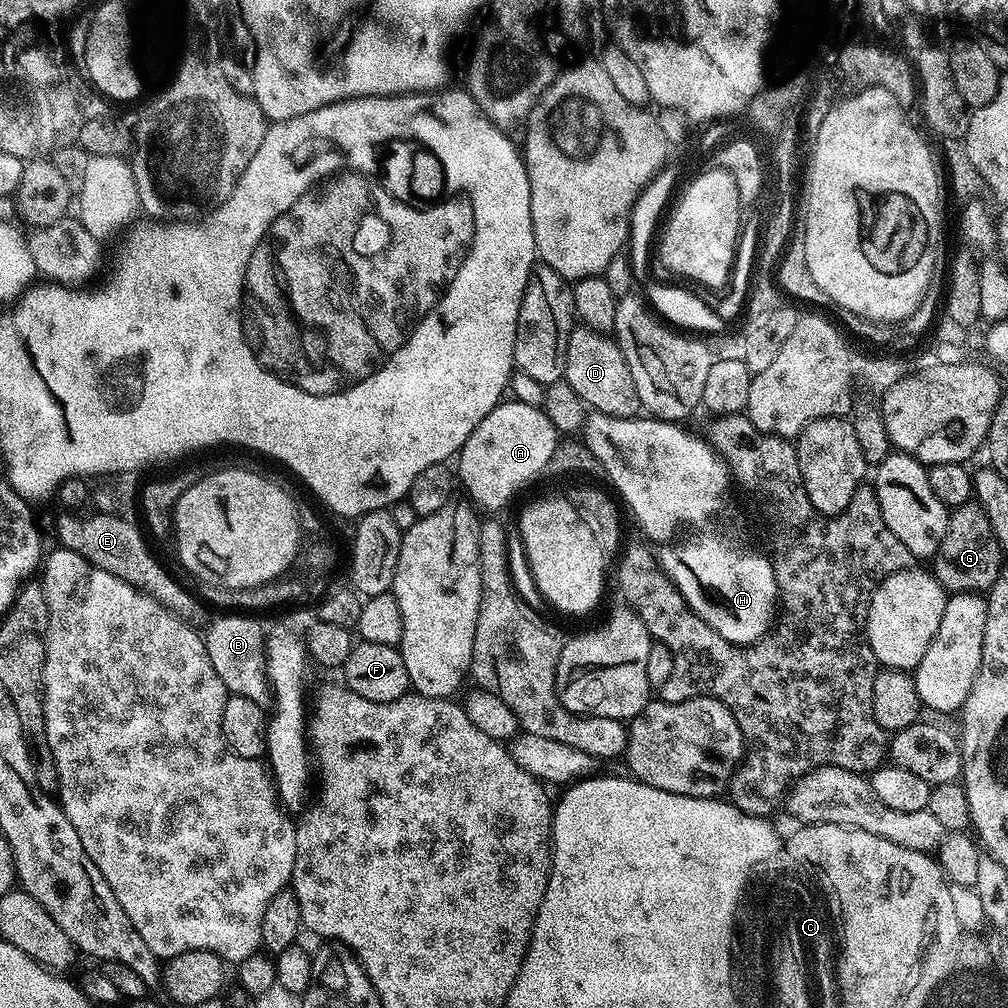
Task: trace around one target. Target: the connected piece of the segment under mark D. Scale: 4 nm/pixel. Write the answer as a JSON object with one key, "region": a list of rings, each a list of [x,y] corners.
{"region":[[[583,326],[573,327],[568,339],[563,379],[575,390],[582,404],[593,412],[619,420],[641,415],[642,405],[638,398],[638,386],[634,386],[634,374],[630,374],[630,366],[626,366],[622,350],[611,335]]]}

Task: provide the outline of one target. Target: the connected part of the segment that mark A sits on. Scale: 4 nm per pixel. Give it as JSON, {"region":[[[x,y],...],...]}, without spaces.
{"region":[[[505,399],[466,438],[460,448],[458,480],[464,483],[467,499],[477,509],[500,508],[523,484],[528,484],[539,472],[543,473],[558,443],[558,431],[544,413],[543,407]]]}

